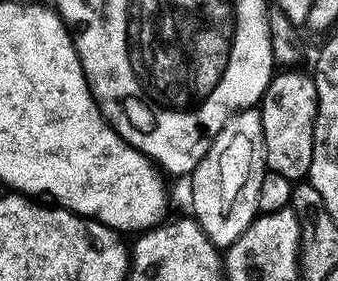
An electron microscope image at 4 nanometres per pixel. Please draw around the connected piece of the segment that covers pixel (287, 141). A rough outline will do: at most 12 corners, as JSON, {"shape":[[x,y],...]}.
{"shape":[[271,76],[257,110],[267,169],[310,176],[317,85]]}

